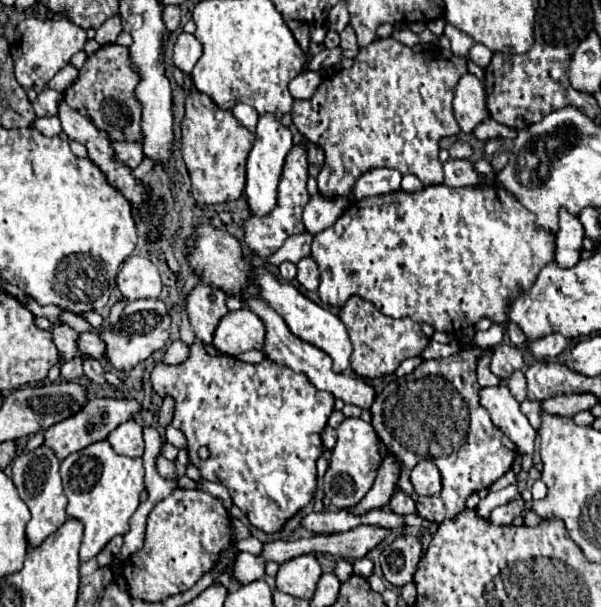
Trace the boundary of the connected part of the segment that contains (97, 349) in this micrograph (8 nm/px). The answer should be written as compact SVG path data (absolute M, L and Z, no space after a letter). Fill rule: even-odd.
M98 332L80 334L80 350L90 354L92 358L98 358L98 360L106 354L106 346L102 346L102 340L98 338Z

